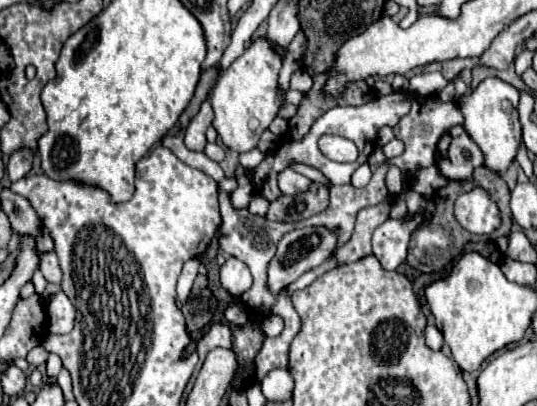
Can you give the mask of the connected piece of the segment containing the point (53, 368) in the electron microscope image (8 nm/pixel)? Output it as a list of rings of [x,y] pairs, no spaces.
[[[51,353],[49,359],[47,359],[47,377],[49,377],[49,381],[55,381],[55,379],[57,379],[61,367],[63,367],[63,365],[61,365],[61,359],[59,359],[55,353]]]

